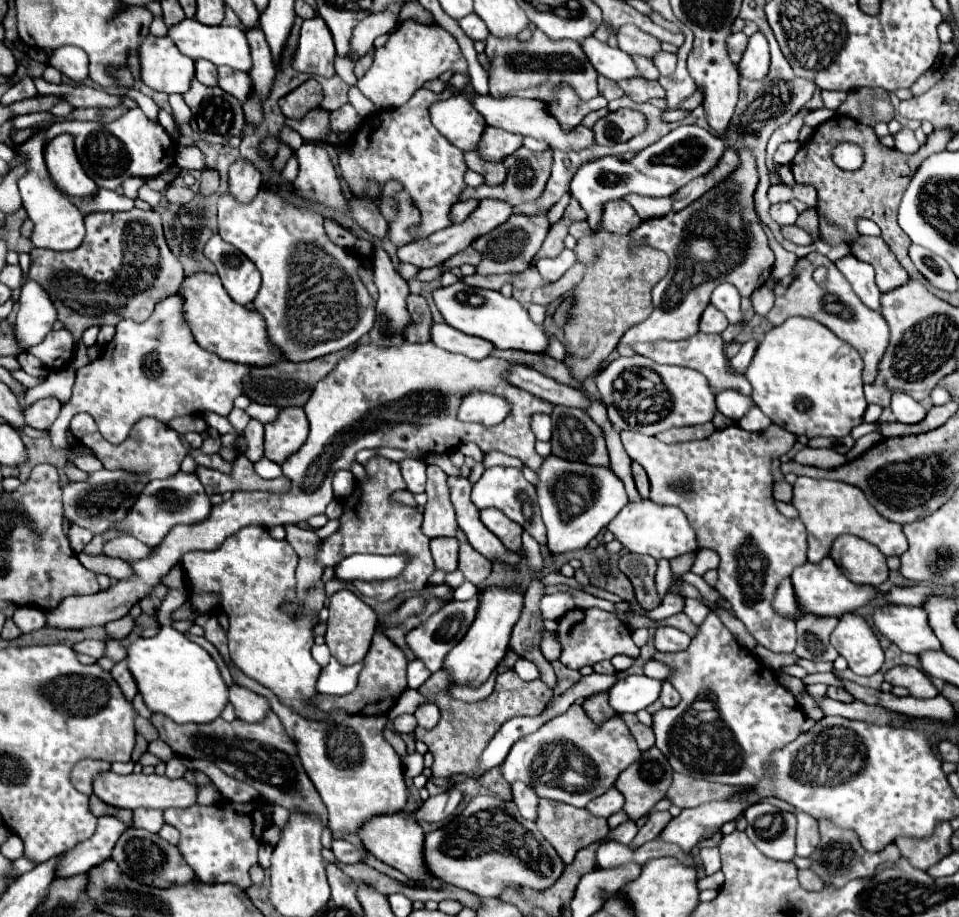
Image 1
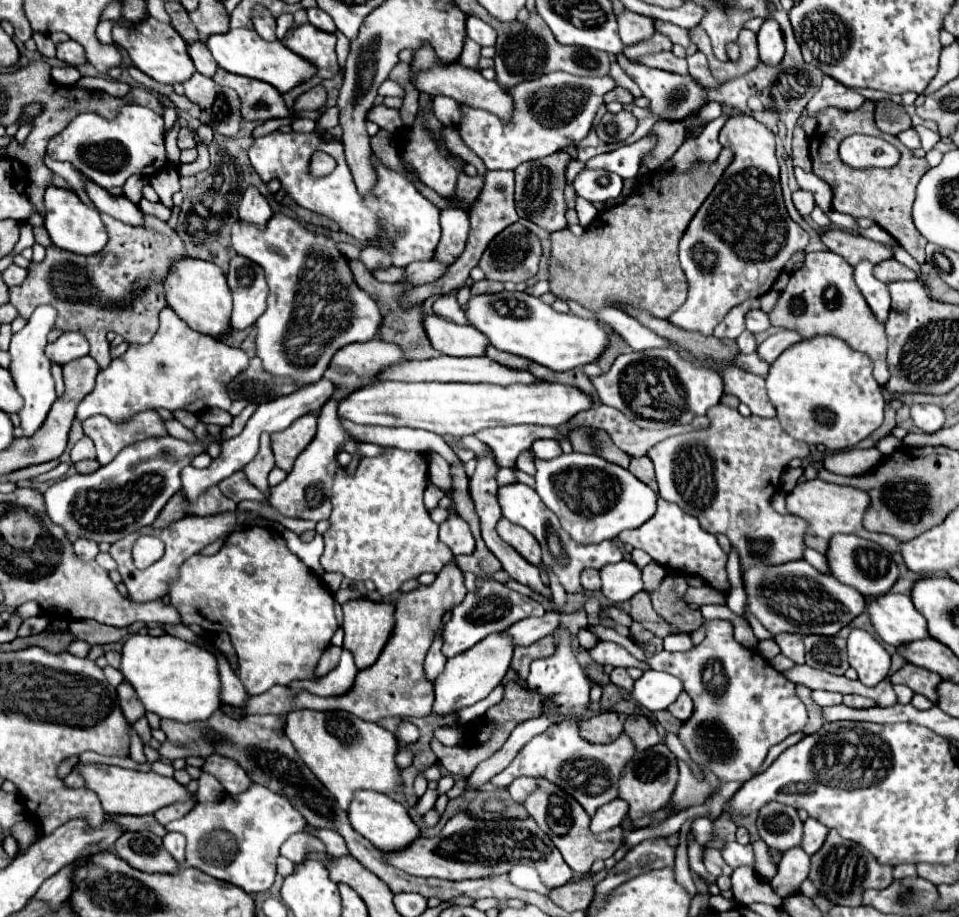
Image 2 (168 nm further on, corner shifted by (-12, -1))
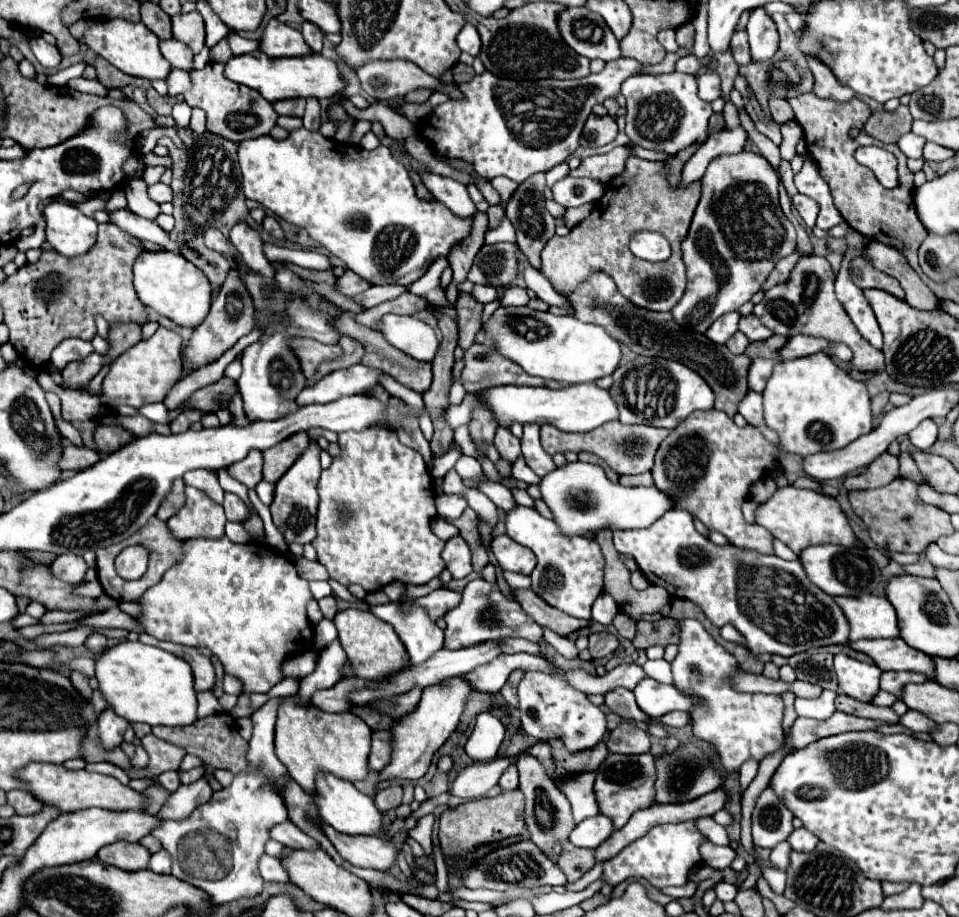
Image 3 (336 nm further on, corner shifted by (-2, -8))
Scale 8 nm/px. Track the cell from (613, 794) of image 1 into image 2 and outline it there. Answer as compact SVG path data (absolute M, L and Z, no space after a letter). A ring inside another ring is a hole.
M614 798L612 802L608 802L606 806L600 806L596 810L596 814L592 816L592 822L590 822L590 830L594 830L598 834L598 832L610 830L614 826L620 826L620 822L626 818L626 814L628 814L626 802L622 802L622 798Z

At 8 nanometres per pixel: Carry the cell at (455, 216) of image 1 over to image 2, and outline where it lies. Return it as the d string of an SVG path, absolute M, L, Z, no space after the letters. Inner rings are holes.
M446 208L440 212L442 240L436 248L436 258L444 264L452 264L466 246L470 232L470 218L464 208Z

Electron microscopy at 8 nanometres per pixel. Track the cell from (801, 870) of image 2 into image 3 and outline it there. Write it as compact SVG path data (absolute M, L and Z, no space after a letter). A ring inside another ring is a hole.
M784 841L784 843L780 843L780 845L776 845L776 847L772 849L772 853L770 853L770 861L776 865L776 869L786 871L790 851L792 851L792 847L790 847L788 841Z

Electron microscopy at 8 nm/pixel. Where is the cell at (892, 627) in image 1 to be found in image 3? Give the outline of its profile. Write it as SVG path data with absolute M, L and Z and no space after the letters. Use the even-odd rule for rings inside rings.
M872 593L864 597L834 597L850 625L850 641L898 637L898 619L886 597Z

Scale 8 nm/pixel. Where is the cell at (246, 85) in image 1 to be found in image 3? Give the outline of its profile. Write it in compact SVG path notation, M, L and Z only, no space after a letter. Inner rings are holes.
M210 61L204 69L190 71L190 77L192 77L192 89L184 93L184 101L190 107L204 109L206 129L210 133L240 143L244 139L256 139L268 135L270 129L276 125L278 113L272 109L272 103L264 101L264 97L260 97L260 93L256 93L254 89L246 89L244 85L228 81L228 77L220 73L220 63Z

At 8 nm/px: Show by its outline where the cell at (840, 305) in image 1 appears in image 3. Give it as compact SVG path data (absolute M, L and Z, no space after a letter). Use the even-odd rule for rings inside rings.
M802 255L800 261L796 263L796 267L790 273L790 279L786 283L776 285L776 287L772 287L770 291L764 293L764 299L754 307L754 315L768 329L772 329L778 335L794 337L794 335L802 333L802 335L826 337L830 341L846 343L854 353L854 359L850 363L850 367L852 367L850 375L856 381L870 379L870 377L884 371L884 355L882 355L882 351L872 349L872 345L868 345L864 341L864 337L860 337L860 333L852 325L848 313L844 313L844 307L836 299L834 273L832 273L830 263L824 257Z

